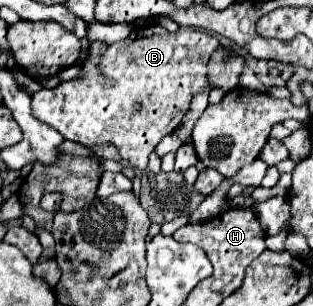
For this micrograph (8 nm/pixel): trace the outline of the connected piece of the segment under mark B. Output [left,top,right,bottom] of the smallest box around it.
[31,23,221,171]

